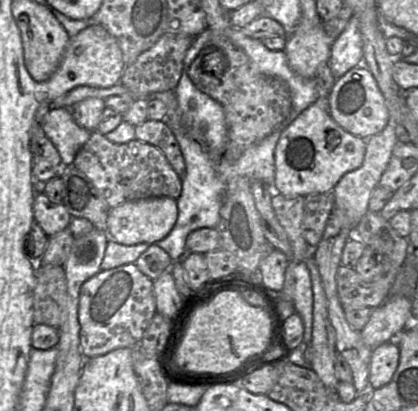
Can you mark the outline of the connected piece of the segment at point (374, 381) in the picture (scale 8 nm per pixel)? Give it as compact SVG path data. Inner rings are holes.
M384 343L372 350L369 368L369 387L379 389L388 384L399 364L400 350L394 343Z

